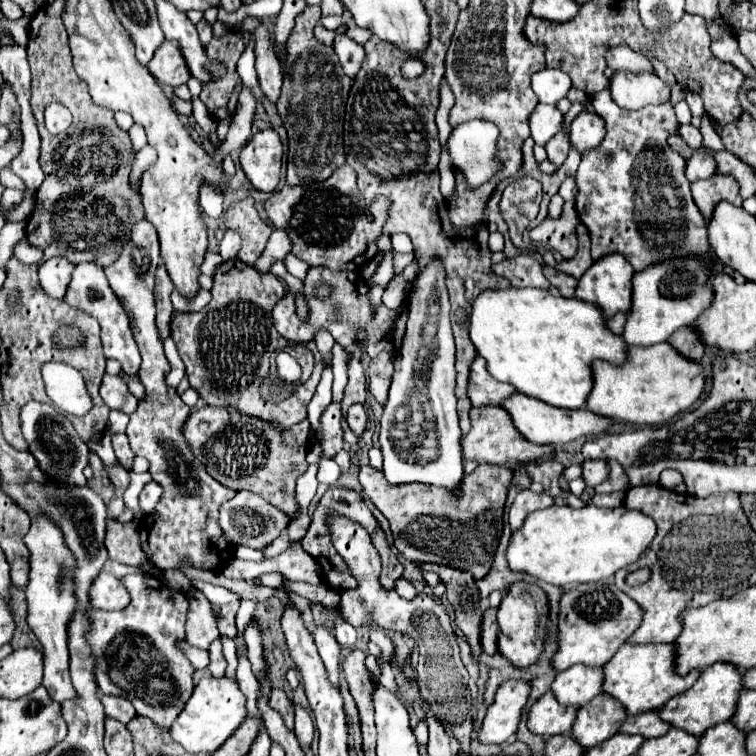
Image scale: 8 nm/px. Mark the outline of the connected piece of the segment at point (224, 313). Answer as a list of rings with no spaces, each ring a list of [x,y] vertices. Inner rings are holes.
[[[236,258],[222,262],[214,274],[210,304],[200,312],[176,312],[170,322],[170,338],[186,364],[190,388],[194,388],[208,406],[232,406],[240,414],[250,414],[264,422],[280,422],[280,428],[288,430],[306,418],[306,406],[316,392],[324,364],[319,353],[308,384],[294,386],[282,402],[266,402],[260,394],[259,385],[270,370],[270,356],[290,344],[276,332],[270,318],[270,310],[274,302],[282,298],[284,286],[274,274],[270,274],[270,278],[262,276],[254,266],[238,262]],[[246,376],[253,380],[247,386]]]

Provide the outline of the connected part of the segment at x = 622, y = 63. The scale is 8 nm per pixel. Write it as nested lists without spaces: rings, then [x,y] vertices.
[[[616,46],[606,52],[606,64],[612,70],[652,70],[648,58],[630,46]]]

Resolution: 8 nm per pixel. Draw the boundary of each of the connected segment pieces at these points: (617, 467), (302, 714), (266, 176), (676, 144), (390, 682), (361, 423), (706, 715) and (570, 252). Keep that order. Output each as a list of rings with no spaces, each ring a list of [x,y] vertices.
[[[608,459],[607,462],[610,469],[608,480],[596,486],[594,488],[595,493],[603,494],[618,490],[627,491],[629,489],[628,477],[622,466],[615,460]]]
[[[294,704],[294,714],[296,714],[296,728],[294,734],[298,738],[300,744],[310,744],[314,738],[314,722],[312,716],[306,708],[302,708],[300,704]]]
[[[272,128],[256,132],[240,150],[240,164],[260,192],[274,192],[280,182],[282,142]]]
[[[670,136],[670,138],[668,138],[668,144],[670,144],[670,148],[672,148],[674,152],[682,154],[684,160],[688,160],[688,158],[694,154],[694,148],[690,148],[680,136]]]
[[[390,663],[381,664],[381,676],[379,682],[389,692],[392,692],[393,694],[396,694],[398,692],[398,686],[395,682],[395,677]]]
[[[352,404],[346,418],[348,418],[348,424],[350,424],[352,432],[362,436],[367,428],[367,414],[364,412],[364,406],[362,404]]]
[[[710,666],[710,670],[702,670],[698,680],[690,690],[670,698],[660,708],[660,720],[668,722],[674,728],[680,728],[692,736],[700,736],[710,726],[720,722],[728,722],[736,710],[736,702],[742,690],[742,676],[738,670],[730,670],[730,666]]]
[[[566,202],[558,218],[546,218],[540,226],[530,230],[532,242],[540,242],[550,250],[558,250],[562,258],[574,258],[578,250],[576,228],[580,224],[574,202]]]

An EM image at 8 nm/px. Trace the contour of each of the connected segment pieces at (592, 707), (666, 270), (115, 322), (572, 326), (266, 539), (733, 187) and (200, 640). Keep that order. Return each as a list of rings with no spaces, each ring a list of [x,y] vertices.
[[[598,694],[598,698],[578,708],[572,738],[584,748],[598,746],[618,732],[618,726],[624,722],[624,718],[626,714],[622,714],[622,706],[618,706],[614,698]]]
[[[678,258],[654,264],[642,272],[636,272],[632,282],[632,310],[622,332],[622,340],[628,346],[652,346],[666,342],[672,332],[692,324],[694,318],[698,318],[698,314],[702,314],[702,310],[712,302],[708,266],[698,258]]]
[[[78,264],[74,268],[70,290],[66,292],[66,300],[72,302],[72,306],[78,306],[80,310],[86,310],[88,314],[92,314],[100,322],[100,326],[102,326],[102,344],[104,344],[106,358],[116,358],[122,364],[124,374],[128,374],[128,376],[138,374],[142,358],[140,358],[138,346],[136,346],[134,336],[132,336],[130,318],[124,312],[124,308],[122,308],[120,300],[116,298],[116,294],[112,292],[112,288],[110,288],[110,284],[104,276],[104,270],[96,264]]]
[[[504,288],[504,290],[484,290],[472,302],[470,314],[470,340],[476,346],[478,354],[486,358],[486,370],[500,382],[512,384],[518,392],[538,398],[550,406],[576,410],[586,404],[586,398],[592,390],[592,370],[590,364],[596,358],[622,364],[626,356],[626,344],[620,336],[614,336],[602,312],[588,302],[578,298],[552,296],[548,290],[540,288]]]
[[[240,490],[240,492],[236,492],[236,496],[232,500],[224,502],[220,506],[218,522],[220,522],[220,528],[222,528],[222,532],[230,544],[262,550],[274,538],[280,536],[280,532],[288,526],[290,516],[286,516],[282,510],[272,506],[270,502],[262,500],[262,496],[256,496],[254,492],[248,492],[248,490]]]
[[[714,174],[706,180],[696,180],[692,184],[692,196],[706,220],[712,218],[716,204],[722,200],[728,200],[736,206],[742,204],[742,198],[738,194],[738,184],[734,182],[734,178],[722,174]]]
[[[188,590],[186,598],[190,604],[188,614],[186,614],[186,640],[192,646],[208,648],[210,642],[220,636],[220,632],[216,628],[214,612],[210,608],[210,602],[198,590]]]

